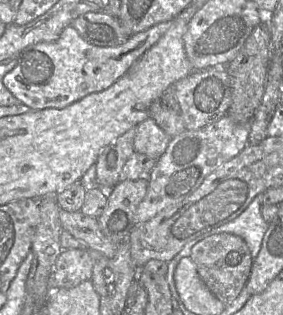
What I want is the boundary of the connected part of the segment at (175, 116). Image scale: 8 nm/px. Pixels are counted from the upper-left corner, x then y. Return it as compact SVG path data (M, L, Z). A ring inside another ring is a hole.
M175 85L168 87L149 108L149 118L171 138L182 133L186 128L181 109L175 95Z

